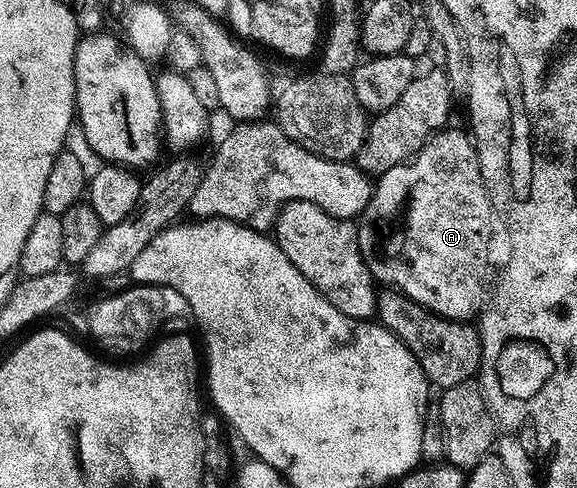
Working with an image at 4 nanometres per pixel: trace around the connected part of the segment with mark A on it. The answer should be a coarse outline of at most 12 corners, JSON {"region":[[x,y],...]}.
{"region":[[452,129],[375,179],[360,255],[381,287],[467,323],[494,211]]}

